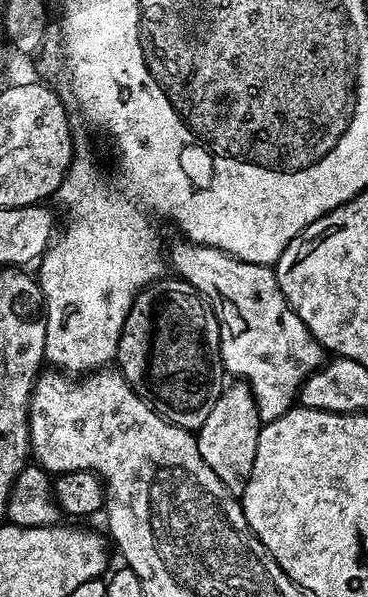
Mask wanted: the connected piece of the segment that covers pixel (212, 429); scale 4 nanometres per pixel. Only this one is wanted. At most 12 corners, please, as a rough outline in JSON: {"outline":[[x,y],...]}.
{"outline":[[225,385],[198,452],[214,476],[243,495],[261,425],[252,389]]}

